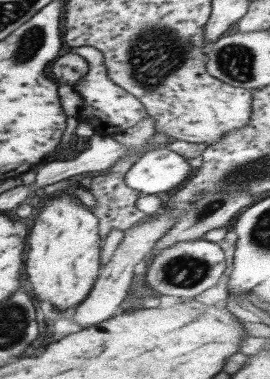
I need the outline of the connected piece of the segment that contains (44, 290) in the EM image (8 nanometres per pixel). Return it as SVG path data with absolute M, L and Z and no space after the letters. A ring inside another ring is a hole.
M71 190L55 193L43 210L29 220L27 234L27 282L38 301L50 302L59 312L75 308L91 290L99 267L102 244L97 217L71 194Z

